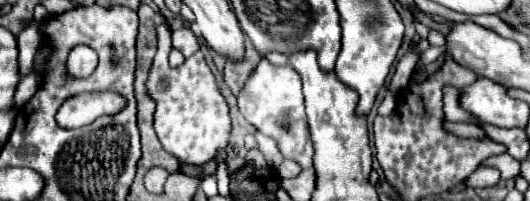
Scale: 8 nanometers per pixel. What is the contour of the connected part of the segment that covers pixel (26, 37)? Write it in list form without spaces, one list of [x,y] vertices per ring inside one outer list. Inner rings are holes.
[[[33,24],[23,29],[17,36],[17,47],[19,50],[18,67],[20,67],[20,77],[26,77],[28,73],[34,71],[34,59],[37,47],[40,46],[43,35],[40,33],[41,24]]]

